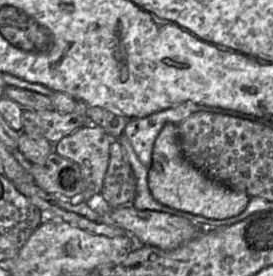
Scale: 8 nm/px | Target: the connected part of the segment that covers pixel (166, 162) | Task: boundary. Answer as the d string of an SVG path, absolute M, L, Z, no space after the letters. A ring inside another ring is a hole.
M174 123L166 124L154 142L147 183L152 196L159 203L209 219L237 216L245 210L250 199L244 192L228 187L194 167L182 152L178 124Z

